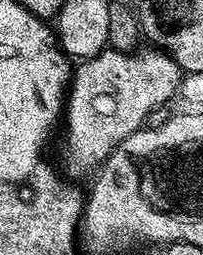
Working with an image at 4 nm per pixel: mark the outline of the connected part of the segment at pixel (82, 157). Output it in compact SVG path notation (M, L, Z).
M107 50L90 60L81 61L73 69L64 105L66 137L62 140L60 163L61 171L67 177L89 177L117 144L149 121L152 110L169 105L169 100L175 98L180 83L178 63L165 51L142 51Z

